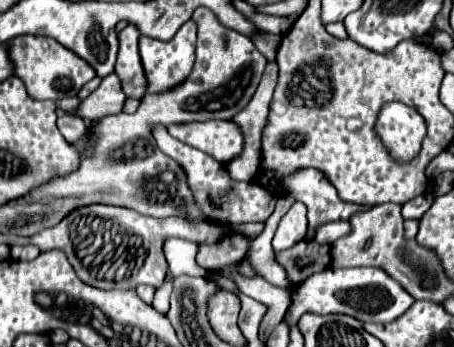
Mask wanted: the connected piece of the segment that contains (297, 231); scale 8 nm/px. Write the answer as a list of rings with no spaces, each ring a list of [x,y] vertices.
[[[295,203],[279,221],[279,227],[275,231],[272,247],[275,252],[292,247],[297,241],[301,241],[307,233],[307,209],[303,203]]]

